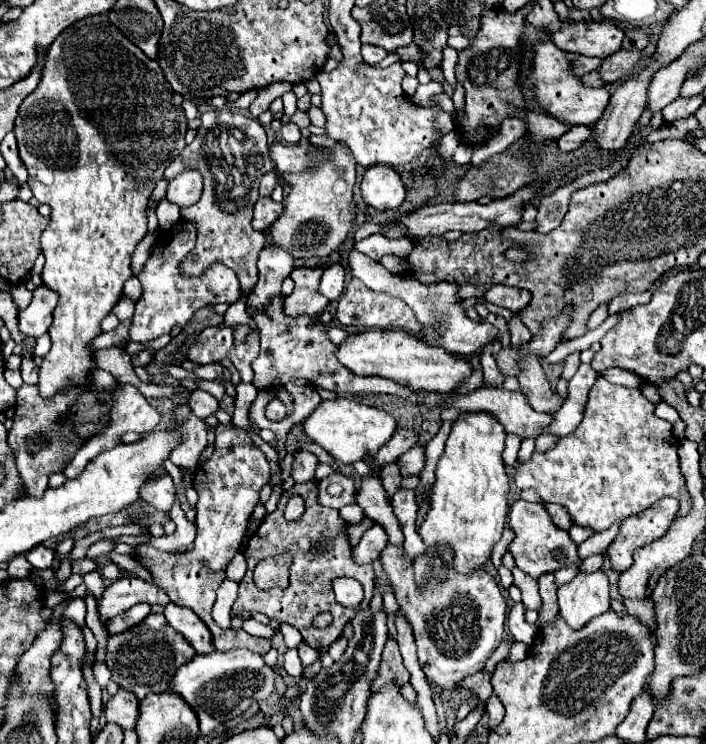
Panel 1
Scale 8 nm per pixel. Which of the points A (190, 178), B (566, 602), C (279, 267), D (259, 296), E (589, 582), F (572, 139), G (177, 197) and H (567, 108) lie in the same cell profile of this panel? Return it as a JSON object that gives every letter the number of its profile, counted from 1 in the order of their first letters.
{"A":1,"B":2,"C":3,"D":3,"E":2,"F":4,"G":1,"H":5}

